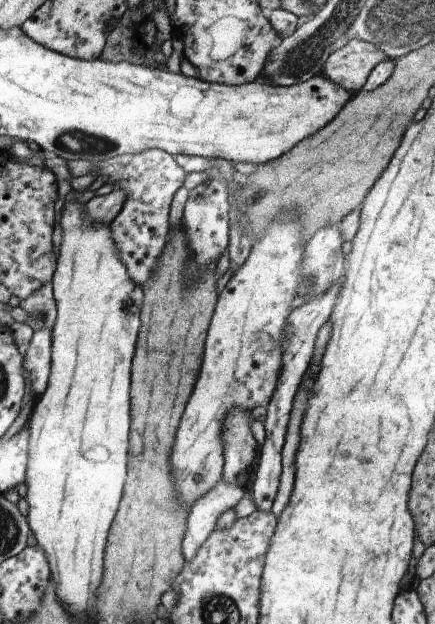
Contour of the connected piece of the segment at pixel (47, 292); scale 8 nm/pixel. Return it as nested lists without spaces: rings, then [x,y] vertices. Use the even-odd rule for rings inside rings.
[[[51,284],[43,286],[27,300],[19,302],[18,305],[28,315],[27,323],[34,332],[41,329],[53,329],[57,307]]]

